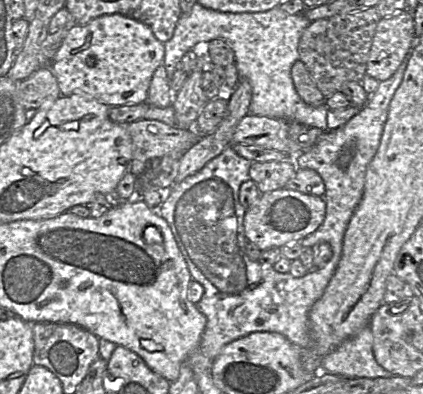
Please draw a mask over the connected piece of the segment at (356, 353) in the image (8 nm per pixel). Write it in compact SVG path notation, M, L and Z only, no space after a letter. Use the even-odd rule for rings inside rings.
M370 325L347 339L321 359L321 372L343 378L388 378L394 376L378 364L373 353Z

